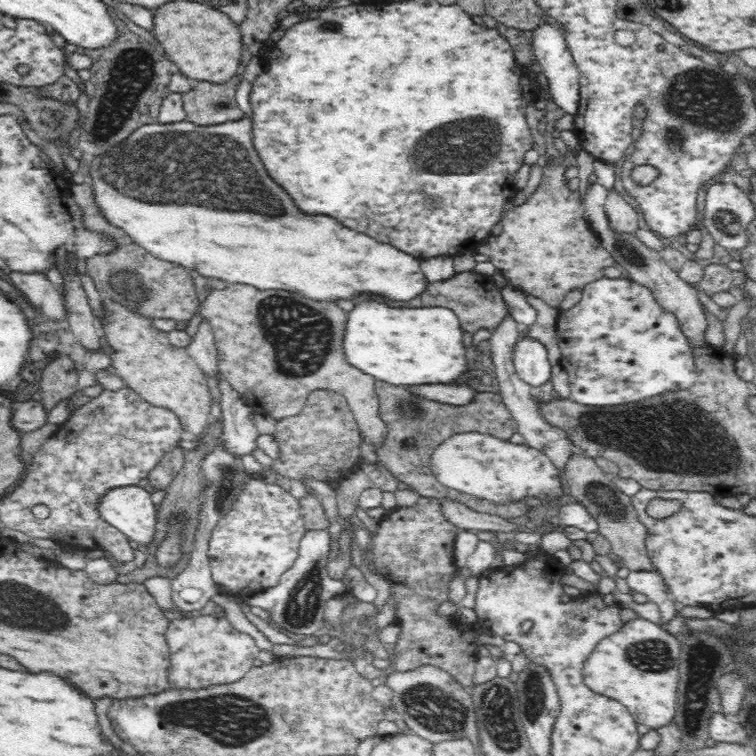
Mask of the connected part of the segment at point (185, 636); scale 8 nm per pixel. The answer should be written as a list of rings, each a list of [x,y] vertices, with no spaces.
[[[210,615],[170,620],[167,639],[172,661],[170,686],[174,688],[204,688],[230,684],[242,679],[254,666],[259,653],[252,637],[230,628],[228,621]]]

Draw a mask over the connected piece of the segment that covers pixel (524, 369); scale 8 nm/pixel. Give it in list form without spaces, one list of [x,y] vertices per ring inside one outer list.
[[[522,337],[514,344],[512,365],[518,377],[536,390],[551,377],[546,347],[537,339]]]

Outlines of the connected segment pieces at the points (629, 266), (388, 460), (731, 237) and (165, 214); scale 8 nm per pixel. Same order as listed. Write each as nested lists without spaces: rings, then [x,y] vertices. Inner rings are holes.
[[[590,184],[586,188],[586,198],[583,207],[588,226],[598,237],[600,244],[615,259],[620,268],[626,273],[627,277],[634,282],[647,286],[658,301],[658,304],[668,312],[673,312],[679,319],[680,327],[684,335],[688,337],[691,345],[695,348],[703,347],[704,332],[706,331],[706,317],[702,311],[702,304],[699,300],[699,293],[691,284],[686,283],[678,276],[678,272],[670,268],[662,258],[660,252],[647,247],[632,232],[618,232],[611,228],[608,216],[605,211],[605,201],[609,190],[600,184]]]
[[[376,379],[375,382],[375,391],[380,396],[379,414],[388,429],[386,440],[376,450],[377,458],[399,481],[408,484],[410,489],[418,491],[422,497],[457,500],[476,512],[495,514],[505,519],[527,513],[527,508],[520,500],[500,504],[448,488],[434,477],[429,464],[433,450],[455,433],[472,429],[500,440],[512,438],[512,434],[516,434],[516,421],[508,413],[498,394],[476,391],[468,404],[454,406],[412,395],[404,386],[394,386],[394,383],[380,382]]]
[[[728,180],[721,184],[714,184],[708,188],[703,224],[713,236],[716,244],[723,246],[734,256],[739,255],[740,250],[749,243],[747,228],[754,217],[755,208],[750,197],[748,197],[748,193],[737,188],[731,181]]]
[[[243,114],[243,118],[236,121],[224,122],[212,126],[198,126],[190,122],[181,121],[173,124],[144,124],[137,128],[128,138],[125,138],[121,143],[112,147],[108,152],[105,152],[100,157],[90,158],[88,178],[94,187],[94,194],[97,205],[103,212],[103,215],[114,225],[124,229],[128,236],[142,248],[146,248],[152,256],[162,258],[162,260],[170,260],[170,262],[178,262],[186,268],[194,268],[198,270],[202,276],[206,278],[220,278],[226,282],[240,282],[240,284],[254,284],[260,290],[288,290],[288,292],[298,292],[310,300],[316,302],[336,302],[336,300],[352,300],[354,296],[360,294],[378,294],[384,296],[388,300],[396,300],[396,302],[406,302],[416,298],[418,294],[422,294],[426,290],[429,280],[422,274],[420,270],[420,262],[394,248],[388,244],[380,244],[374,238],[360,234],[356,230],[350,230],[346,226],[340,226],[334,218],[328,216],[308,216],[304,212],[300,212],[294,202],[288,198],[288,194],[284,194],[284,190],[280,190],[276,186],[276,182],[272,182],[272,178],[268,178],[266,170],[262,168],[262,162],[252,146],[252,122]]]

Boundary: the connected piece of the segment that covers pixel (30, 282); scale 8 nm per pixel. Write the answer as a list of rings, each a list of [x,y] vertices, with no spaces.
[[[12,272],[10,282],[47,321],[58,322],[67,315],[65,299],[56,284],[40,273]]]

